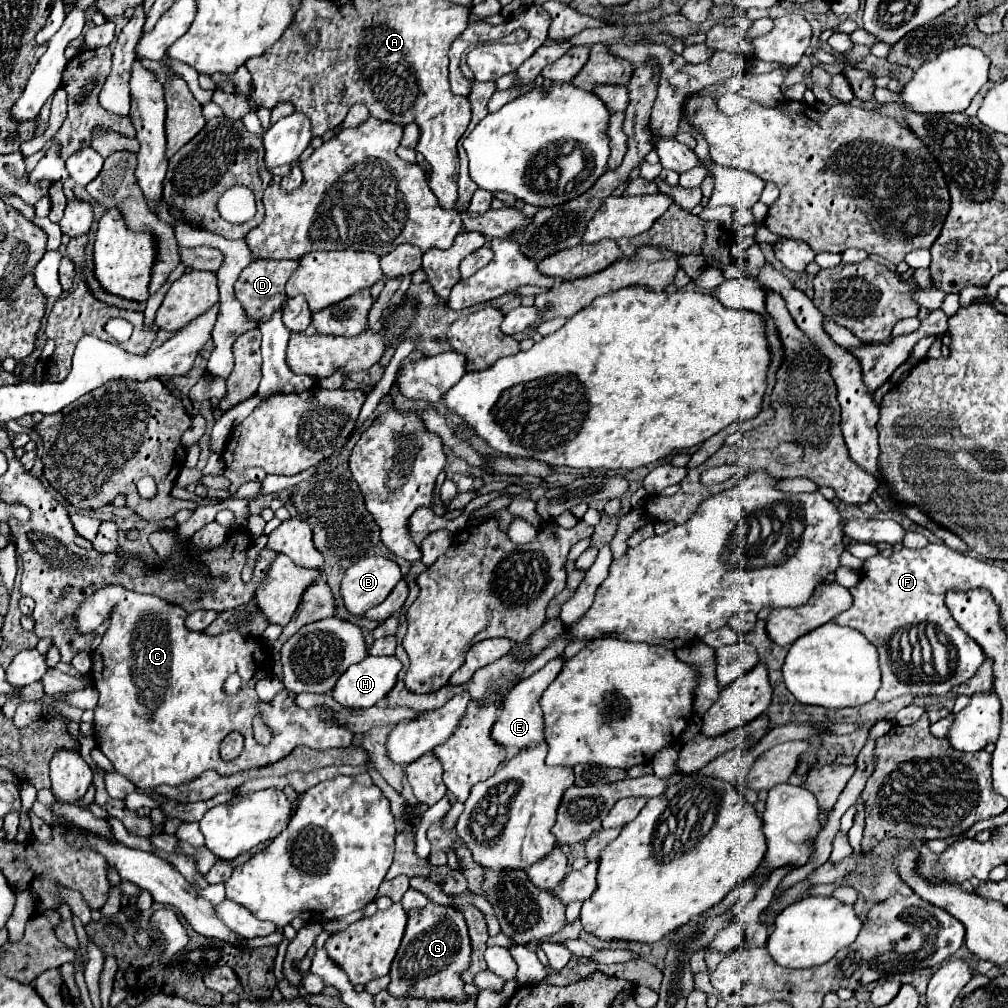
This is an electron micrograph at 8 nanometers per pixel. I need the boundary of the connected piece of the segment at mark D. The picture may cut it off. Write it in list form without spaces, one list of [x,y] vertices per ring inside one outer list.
[[[254,260],[242,270],[240,278],[234,284],[234,292],[242,304],[248,320],[262,324],[262,322],[270,320],[270,316],[278,308],[282,308],[282,304],[286,302],[284,284],[290,278],[290,274],[294,272],[294,268],[296,268],[296,260]]]

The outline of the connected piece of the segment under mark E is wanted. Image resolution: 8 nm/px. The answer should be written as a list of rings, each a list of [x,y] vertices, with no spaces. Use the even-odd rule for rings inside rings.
[[[554,658],[542,670],[538,670],[530,678],[522,680],[508,692],[508,696],[502,702],[502,714],[498,716],[498,720],[494,722],[494,728],[490,732],[490,736],[496,744],[500,744],[504,748],[514,748],[516,752],[542,744],[542,710],[538,708],[538,700],[540,700],[542,692],[548,688],[548,684],[558,676],[562,666],[564,666],[564,660]]]

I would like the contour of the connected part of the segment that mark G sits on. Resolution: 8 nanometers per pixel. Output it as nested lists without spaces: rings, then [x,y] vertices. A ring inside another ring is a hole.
[[[430,902],[424,910],[412,910],[408,912],[408,924],[406,932],[402,938],[402,944],[396,952],[396,958],[392,962],[392,982],[388,986],[388,992],[392,996],[404,996],[414,994],[414,996],[428,996],[428,998],[446,998],[446,1000],[466,1000],[466,994],[462,992],[462,978],[460,972],[466,970],[466,964],[470,964],[470,936],[466,922],[462,914],[450,906],[438,906]]]

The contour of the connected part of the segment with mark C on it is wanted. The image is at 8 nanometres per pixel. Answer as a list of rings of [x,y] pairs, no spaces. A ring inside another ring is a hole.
[[[128,596],[128,600],[120,600],[114,606],[110,628],[106,630],[102,644],[92,652],[92,678],[94,686],[100,692],[98,706],[94,710],[94,738],[102,754],[112,762],[114,770],[124,774],[138,788],[156,788],[162,784],[180,786],[194,778],[198,778],[204,770],[216,770],[220,776],[230,776],[242,770],[250,770],[256,766],[272,764],[284,756],[288,756],[296,746],[308,746],[314,750],[328,748],[346,748],[352,744],[354,734],[346,732],[346,728],[338,728],[336,724],[326,724],[318,716],[320,708],[302,710],[294,704],[294,694],[284,690],[272,702],[264,704],[258,700],[254,684],[260,678],[272,674],[270,656],[266,648],[256,638],[240,636],[238,632],[226,632],[218,636],[206,636],[204,632],[190,632],[184,626],[186,612],[182,608],[174,608],[156,596]],[[238,672],[242,678],[240,690],[234,696],[224,692],[226,678]],[[254,714],[262,714],[266,724],[272,730],[272,742],[268,746],[260,746],[252,734],[252,718]],[[230,732],[240,732],[244,736],[244,752],[234,762],[222,762],[220,758],[220,742]]]

